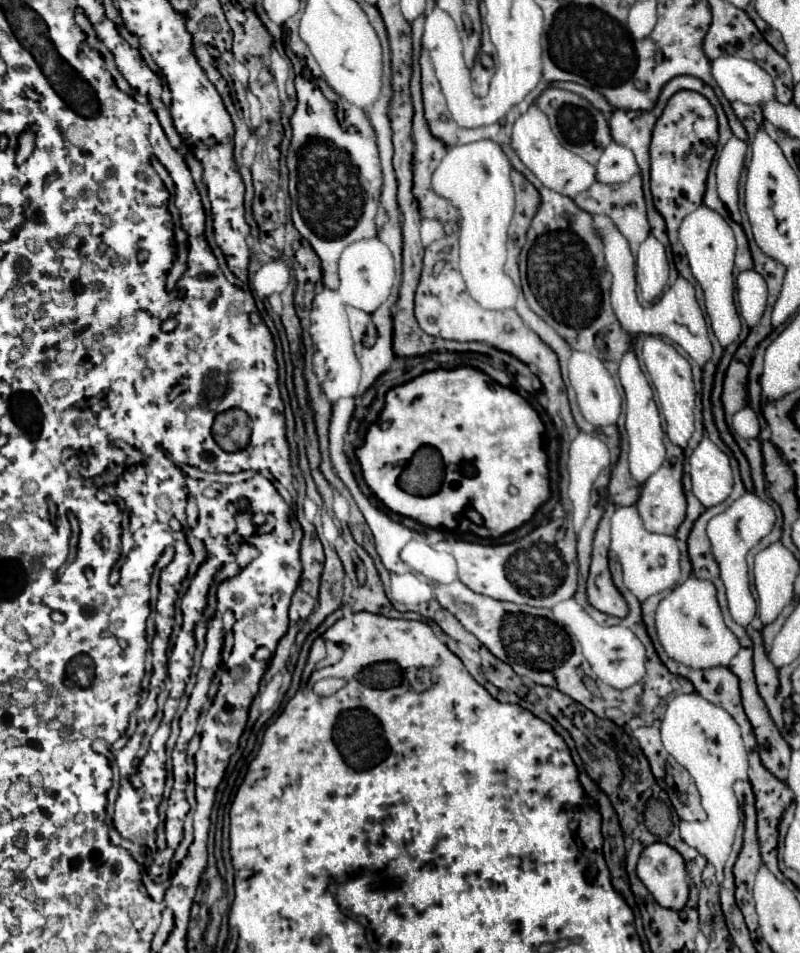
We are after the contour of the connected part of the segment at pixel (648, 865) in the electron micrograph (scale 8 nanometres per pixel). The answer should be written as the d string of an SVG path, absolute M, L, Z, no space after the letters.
M654 842L640 854L638 876L654 900L670 910L682 910L688 902L688 882L682 856L664 842Z

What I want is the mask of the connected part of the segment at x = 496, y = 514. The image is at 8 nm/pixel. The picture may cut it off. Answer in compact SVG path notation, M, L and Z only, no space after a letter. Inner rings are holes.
M468 366L456 370L428 372L404 384L402 388L412 388L416 396L410 402L404 400L404 404L396 404L396 412L392 412L392 420L386 422L380 420L378 424L372 424L366 434L364 446L356 450L368 486L392 512L414 518L432 528L442 528L442 526L456 528L464 522L464 530L472 530L482 538L498 538L528 522L536 514L536 510L548 500L550 496L548 456L542 450L544 424L538 412L518 392L500 386L484 372ZM426 444L438 448L448 472L440 492L434 498L412 496L398 486L398 476L402 468L410 462L412 454ZM466 506L472 506L482 514L484 526L476 526L466 518L462 520L462 508Z

